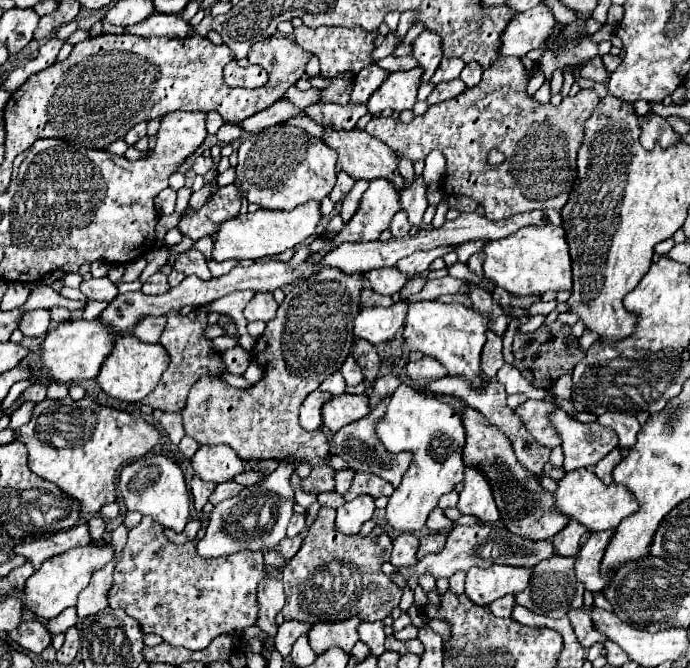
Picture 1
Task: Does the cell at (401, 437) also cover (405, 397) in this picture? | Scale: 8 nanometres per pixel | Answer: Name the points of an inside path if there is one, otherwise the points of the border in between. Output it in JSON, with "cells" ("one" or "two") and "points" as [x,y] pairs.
{"cells":"one","points":[[402,417]]}

